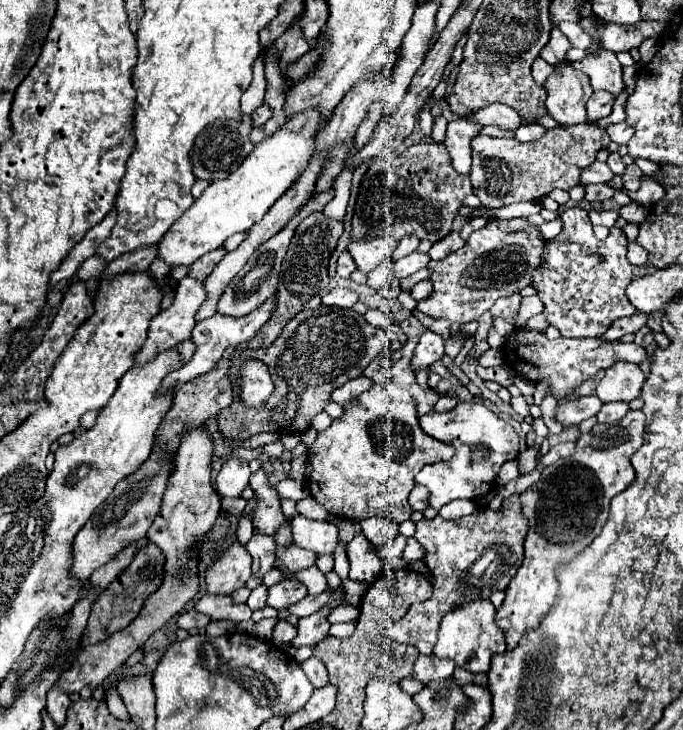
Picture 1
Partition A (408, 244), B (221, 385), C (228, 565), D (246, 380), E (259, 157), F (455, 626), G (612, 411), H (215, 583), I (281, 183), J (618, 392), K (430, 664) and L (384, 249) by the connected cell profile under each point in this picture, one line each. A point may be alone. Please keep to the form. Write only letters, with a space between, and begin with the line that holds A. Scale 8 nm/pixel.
A
B
C H
D
E I
F
G
J
K
L

